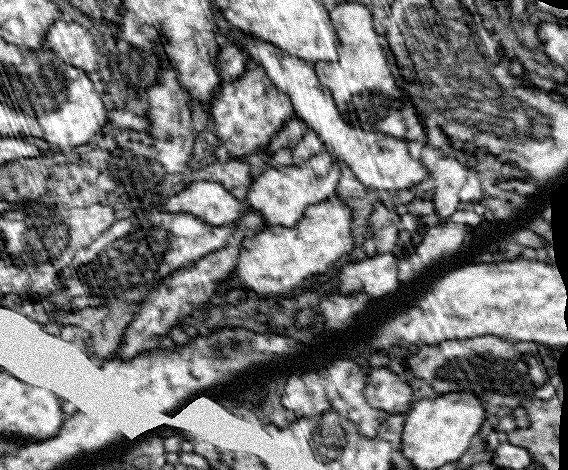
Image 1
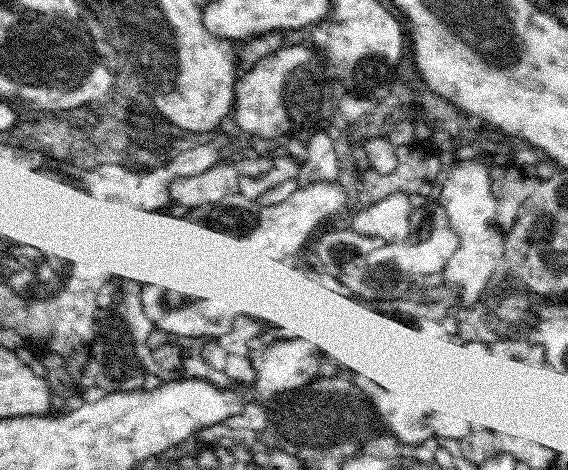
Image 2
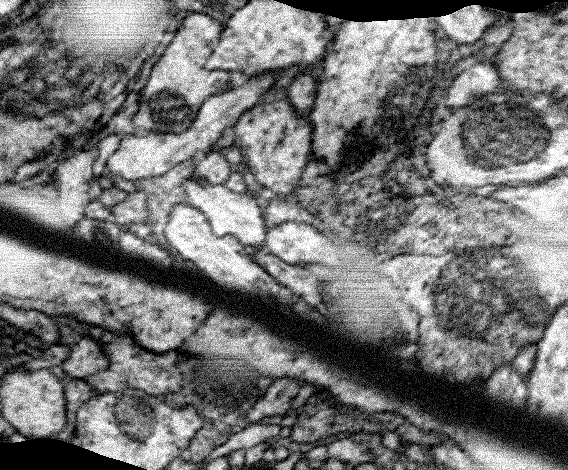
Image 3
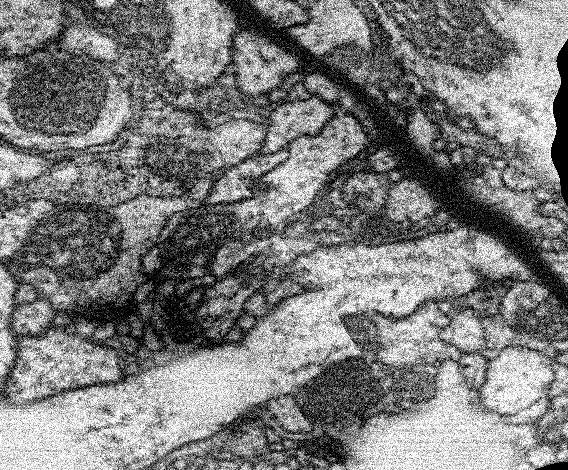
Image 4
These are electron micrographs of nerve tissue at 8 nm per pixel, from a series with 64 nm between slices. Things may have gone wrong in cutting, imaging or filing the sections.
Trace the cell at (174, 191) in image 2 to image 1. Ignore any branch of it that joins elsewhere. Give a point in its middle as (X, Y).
(212, 204)

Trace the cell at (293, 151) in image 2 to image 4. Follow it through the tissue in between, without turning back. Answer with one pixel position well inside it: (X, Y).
(298, 92)

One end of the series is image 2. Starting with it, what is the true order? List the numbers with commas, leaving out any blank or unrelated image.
2, 4, 3, 1

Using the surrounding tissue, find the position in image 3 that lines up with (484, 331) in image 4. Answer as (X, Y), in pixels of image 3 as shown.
(68, 354)

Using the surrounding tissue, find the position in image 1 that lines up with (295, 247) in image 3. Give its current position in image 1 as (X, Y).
(208, 205)

